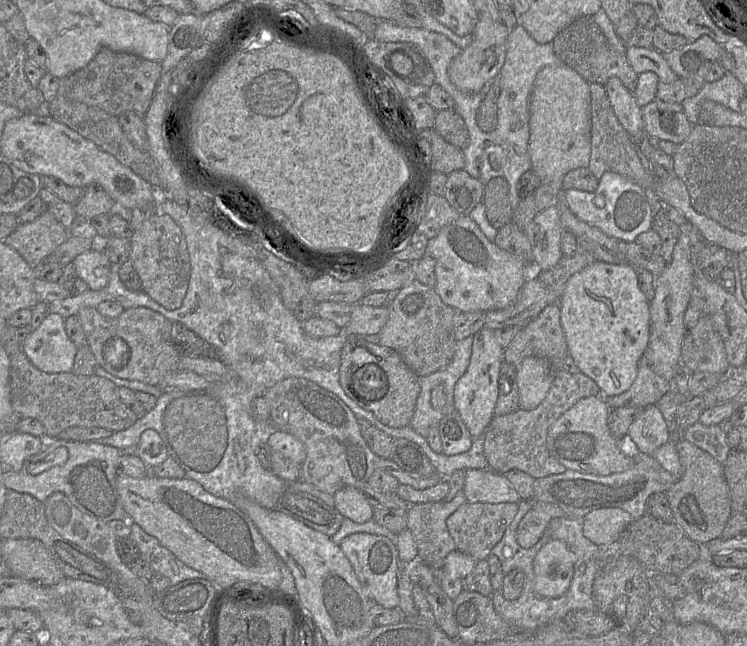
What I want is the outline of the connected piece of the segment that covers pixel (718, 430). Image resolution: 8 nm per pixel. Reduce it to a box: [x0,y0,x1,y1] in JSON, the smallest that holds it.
[683,422,731,464]

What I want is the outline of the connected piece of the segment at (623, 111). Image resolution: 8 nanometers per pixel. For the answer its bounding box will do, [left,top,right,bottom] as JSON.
[604,77,644,137]

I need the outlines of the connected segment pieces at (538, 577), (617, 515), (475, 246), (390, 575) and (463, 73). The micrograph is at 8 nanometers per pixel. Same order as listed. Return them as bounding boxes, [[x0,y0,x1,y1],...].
[[533,539,576,598],[583,507,635,548],[426,215,532,312],[339,532,399,609],[448,15,510,93]]

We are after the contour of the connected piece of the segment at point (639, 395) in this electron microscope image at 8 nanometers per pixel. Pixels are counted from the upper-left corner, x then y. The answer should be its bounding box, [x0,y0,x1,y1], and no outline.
[606,348,672,410]

